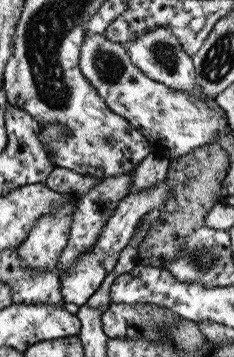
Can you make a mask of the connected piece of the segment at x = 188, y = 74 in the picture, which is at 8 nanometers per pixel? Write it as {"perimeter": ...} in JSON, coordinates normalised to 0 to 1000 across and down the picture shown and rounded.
{"perimeter":[[[667,76],[650,87],[581,104],[581,109],[556,115],[556,137],[547,137],[543,151],[573,185],[628,218],[688,230],[735,252],[791,252],[791,258],[829,261],[829,272],[889,283],[880,275],[863,275],[863,263],[855,263],[825,162],[795,154],[791,140],[778,140],[778,120],[718,81]]]}

